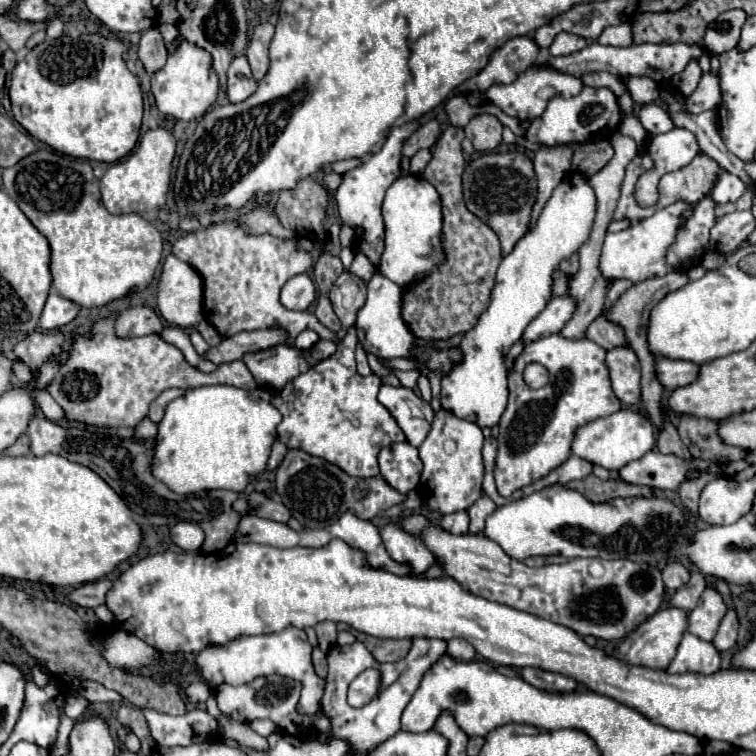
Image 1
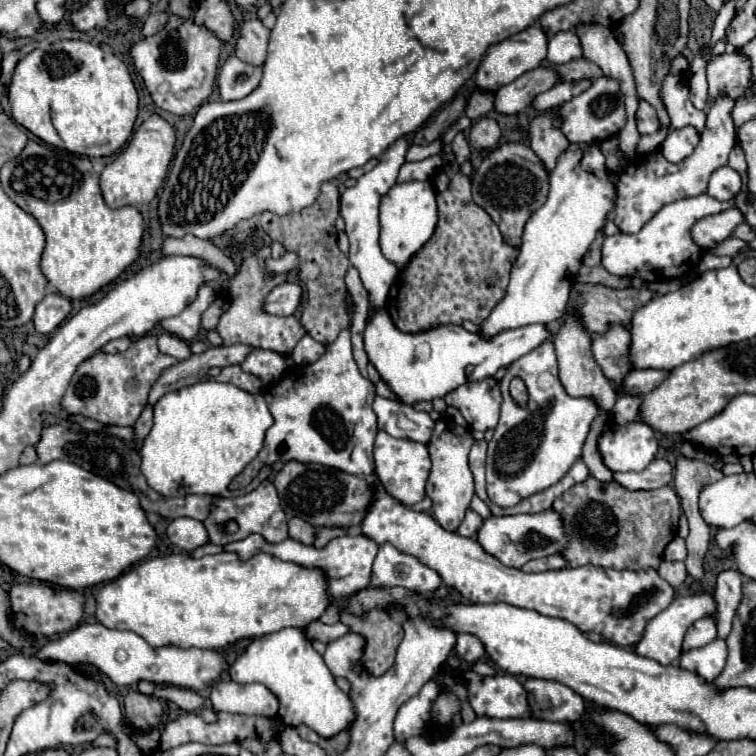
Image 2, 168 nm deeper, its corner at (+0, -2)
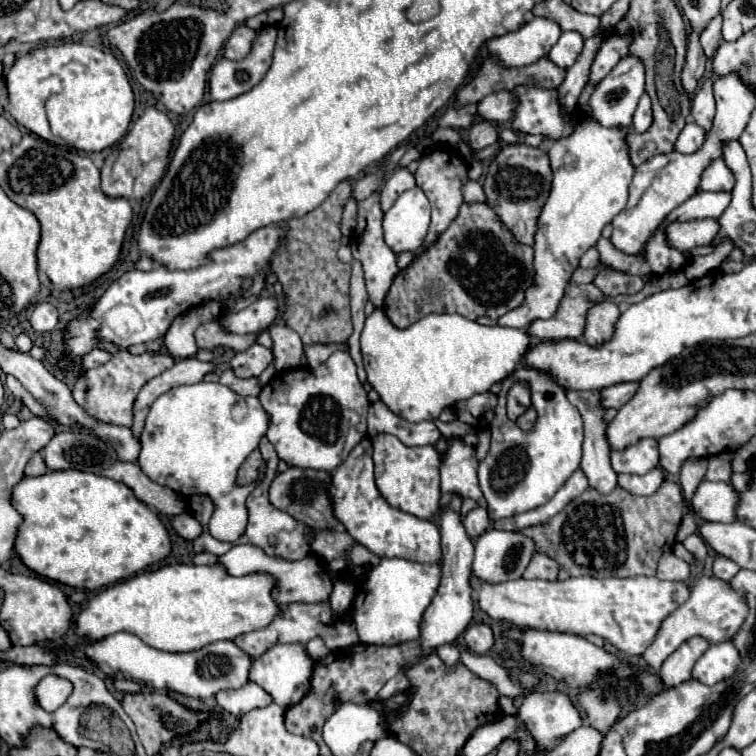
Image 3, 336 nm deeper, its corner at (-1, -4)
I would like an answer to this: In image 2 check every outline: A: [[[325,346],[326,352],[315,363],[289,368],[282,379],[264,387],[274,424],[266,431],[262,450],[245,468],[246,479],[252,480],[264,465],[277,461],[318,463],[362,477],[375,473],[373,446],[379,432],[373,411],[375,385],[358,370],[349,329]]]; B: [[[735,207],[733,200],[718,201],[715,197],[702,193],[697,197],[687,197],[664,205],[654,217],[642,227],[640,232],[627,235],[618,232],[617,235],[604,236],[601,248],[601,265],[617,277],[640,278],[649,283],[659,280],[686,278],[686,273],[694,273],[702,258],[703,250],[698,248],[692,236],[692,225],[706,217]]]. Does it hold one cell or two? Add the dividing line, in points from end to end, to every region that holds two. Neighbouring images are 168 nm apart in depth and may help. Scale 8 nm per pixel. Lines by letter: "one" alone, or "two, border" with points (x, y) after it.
A: one
B: one

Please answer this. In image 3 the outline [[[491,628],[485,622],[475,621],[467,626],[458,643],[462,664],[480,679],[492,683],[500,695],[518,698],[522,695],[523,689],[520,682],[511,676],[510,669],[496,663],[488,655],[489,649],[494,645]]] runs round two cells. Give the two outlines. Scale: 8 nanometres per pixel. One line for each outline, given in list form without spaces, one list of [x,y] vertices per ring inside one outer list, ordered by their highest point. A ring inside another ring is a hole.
[[[475,622],[467,626],[464,634],[461,636],[461,644],[470,653],[475,653],[476,655],[488,654],[494,645],[494,634],[491,630],[492,627],[487,625],[485,622]]]
[[[461,642],[458,643],[458,648],[462,664],[480,679],[492,683],[500,695],[510,696],[513,699],[522,695],[523,687],[516,678],[511,676],[511,671],[506,666],[496,663],[488,654],[470,653]]]

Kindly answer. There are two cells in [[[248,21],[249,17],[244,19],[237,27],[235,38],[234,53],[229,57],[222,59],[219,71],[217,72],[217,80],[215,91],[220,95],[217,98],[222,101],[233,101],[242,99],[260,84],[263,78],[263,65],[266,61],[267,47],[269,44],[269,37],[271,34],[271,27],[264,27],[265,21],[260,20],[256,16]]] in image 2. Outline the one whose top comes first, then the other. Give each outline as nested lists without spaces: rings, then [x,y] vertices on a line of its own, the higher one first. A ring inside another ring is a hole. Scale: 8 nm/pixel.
[[[256,16],[248,21],[244,19],[237,27],[235,38],[235,56],[252,65],[264,65],[267,56],[267,47],[271,34],[271,27],[264,27],[265,21]]]
[[[231,54],[222,59],[217,72],[215,91],[220,91],[217,98],[222,101],[242,99],[258,87],[262,78],[263,66],[246,63]]]

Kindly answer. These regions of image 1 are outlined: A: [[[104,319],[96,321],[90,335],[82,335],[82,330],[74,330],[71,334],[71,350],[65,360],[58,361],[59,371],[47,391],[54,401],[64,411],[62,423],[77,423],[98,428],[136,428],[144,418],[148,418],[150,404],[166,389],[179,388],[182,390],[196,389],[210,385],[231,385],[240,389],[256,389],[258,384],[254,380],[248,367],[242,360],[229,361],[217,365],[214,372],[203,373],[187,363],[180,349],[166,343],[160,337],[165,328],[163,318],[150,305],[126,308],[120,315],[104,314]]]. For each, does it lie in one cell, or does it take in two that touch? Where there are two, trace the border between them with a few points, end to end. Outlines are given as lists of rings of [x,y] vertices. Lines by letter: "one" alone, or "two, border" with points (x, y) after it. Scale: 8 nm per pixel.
A: two, border (116, 317), (114, 319), (114, 331), (119, 336), (141, 336), (152, 332), (158, 334)

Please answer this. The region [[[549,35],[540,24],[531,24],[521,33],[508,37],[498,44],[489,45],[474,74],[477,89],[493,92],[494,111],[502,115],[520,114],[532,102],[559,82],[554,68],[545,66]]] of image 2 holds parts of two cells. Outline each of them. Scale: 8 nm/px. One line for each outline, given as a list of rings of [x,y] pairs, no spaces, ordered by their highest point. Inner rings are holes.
[[[537,23],[531,24],[530,28],[526,28],[521,33],[513,35],[513,37],[508,37],[501,43],[489,45],[485,57],[481,59],[477,72],[474,74],[477,89],[491,92],[498,91],[500,87],[512,83],[527,71],[544,65],[547,57],[548,40],[547,31]]]
[[[540,65],[493,92],[493,110],[502,115],[520,114],[532,106],[537,95],[553,89],[558,82],[558,74],[554,68]]]

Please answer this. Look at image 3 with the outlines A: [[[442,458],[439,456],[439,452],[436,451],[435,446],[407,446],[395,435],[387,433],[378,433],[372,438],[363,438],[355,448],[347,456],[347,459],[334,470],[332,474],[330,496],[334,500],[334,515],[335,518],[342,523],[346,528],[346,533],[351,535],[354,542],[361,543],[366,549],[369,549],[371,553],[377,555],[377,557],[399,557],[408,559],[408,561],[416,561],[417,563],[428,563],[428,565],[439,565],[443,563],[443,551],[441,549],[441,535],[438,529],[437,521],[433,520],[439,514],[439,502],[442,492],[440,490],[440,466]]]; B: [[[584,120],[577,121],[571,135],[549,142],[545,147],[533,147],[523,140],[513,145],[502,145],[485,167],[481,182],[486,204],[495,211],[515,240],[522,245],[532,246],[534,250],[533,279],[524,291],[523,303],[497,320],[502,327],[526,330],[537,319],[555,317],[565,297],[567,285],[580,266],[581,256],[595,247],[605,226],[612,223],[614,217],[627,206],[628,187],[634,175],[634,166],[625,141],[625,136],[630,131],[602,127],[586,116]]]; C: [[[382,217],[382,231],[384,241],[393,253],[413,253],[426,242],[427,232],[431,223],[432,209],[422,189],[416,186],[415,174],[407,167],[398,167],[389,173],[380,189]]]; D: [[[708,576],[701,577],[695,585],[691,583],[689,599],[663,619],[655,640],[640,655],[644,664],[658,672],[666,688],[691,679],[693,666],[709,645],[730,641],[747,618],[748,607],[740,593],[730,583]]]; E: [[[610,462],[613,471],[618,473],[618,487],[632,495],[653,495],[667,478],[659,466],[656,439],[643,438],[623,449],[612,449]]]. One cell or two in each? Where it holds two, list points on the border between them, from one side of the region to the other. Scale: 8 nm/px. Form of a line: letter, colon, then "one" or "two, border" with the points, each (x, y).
A: two, border (370, 438), (374, 481), (380, 494), (392, 506), (421, 518), (432, 520)
B: two, border (545, 147), (551, 170), (551, 185), (548, 197), (536, 218), (532, 246)
C: two, border (415, 186), (405, 190), (385, 212)
D: two, border (710, 643), (703, 636), (691, 636), (662, 663), (659, 672)
E: two, border (658, 466), (654, 466), (642, 474), (618, 474)

